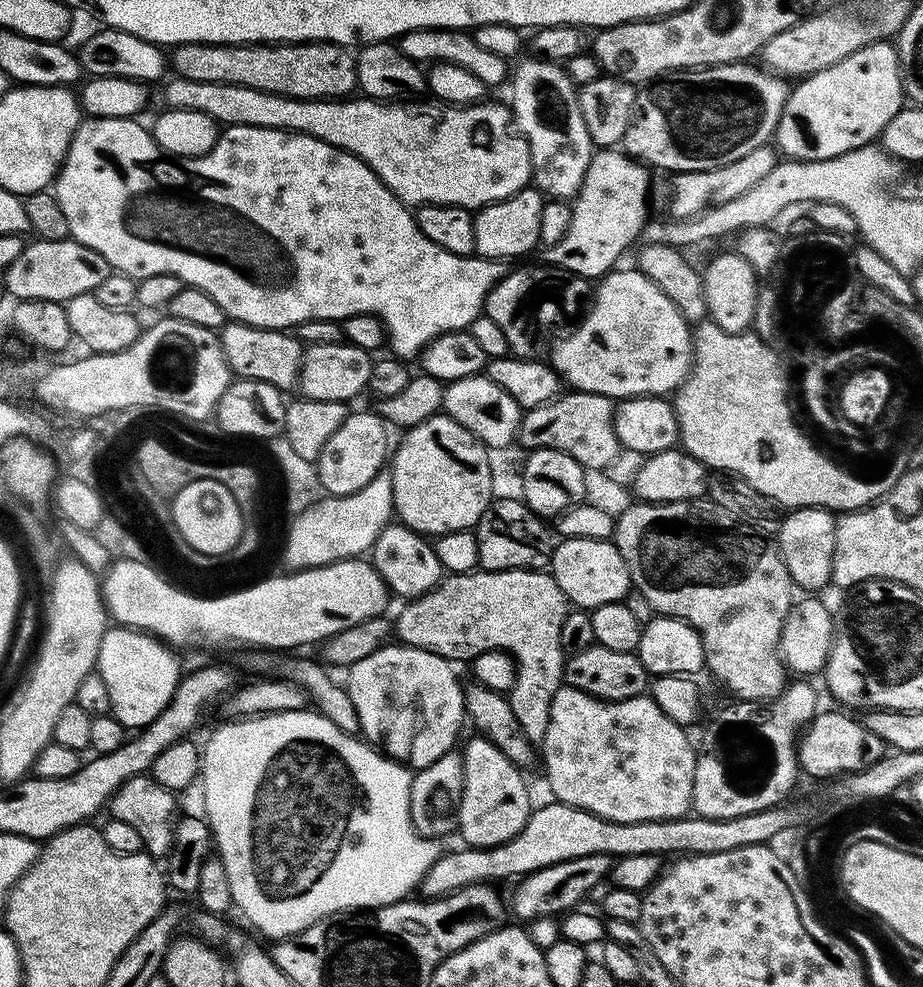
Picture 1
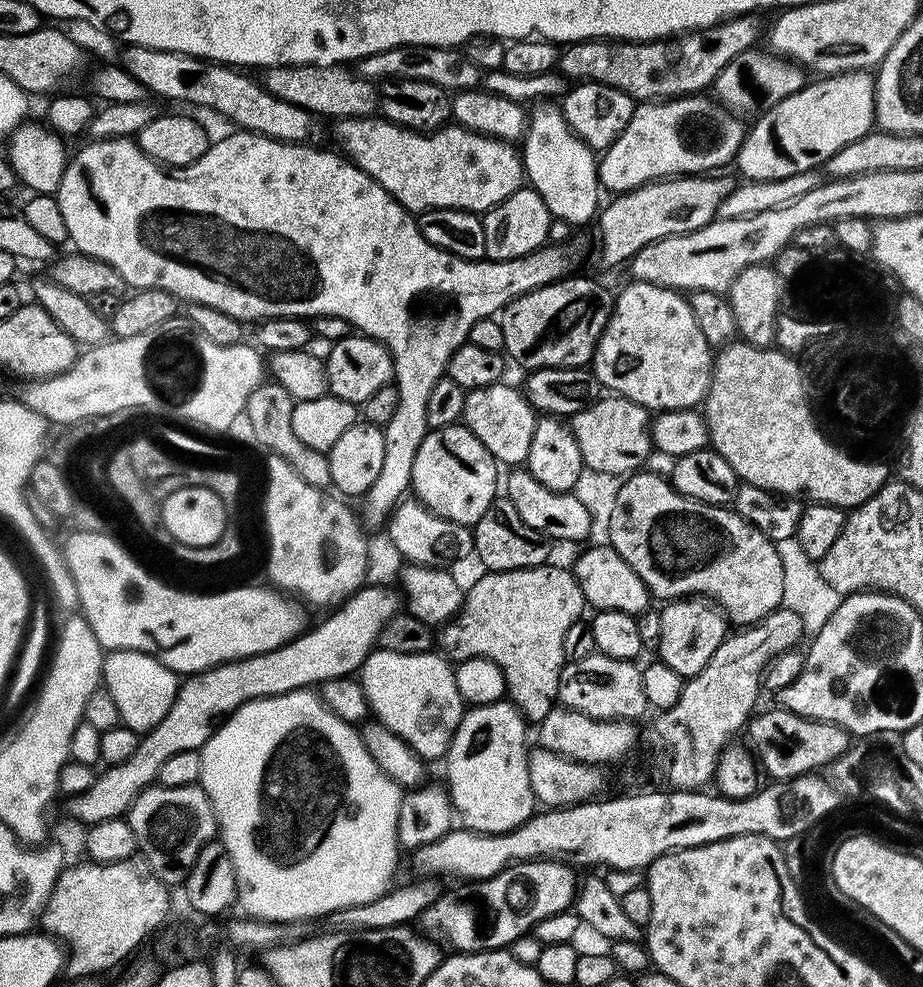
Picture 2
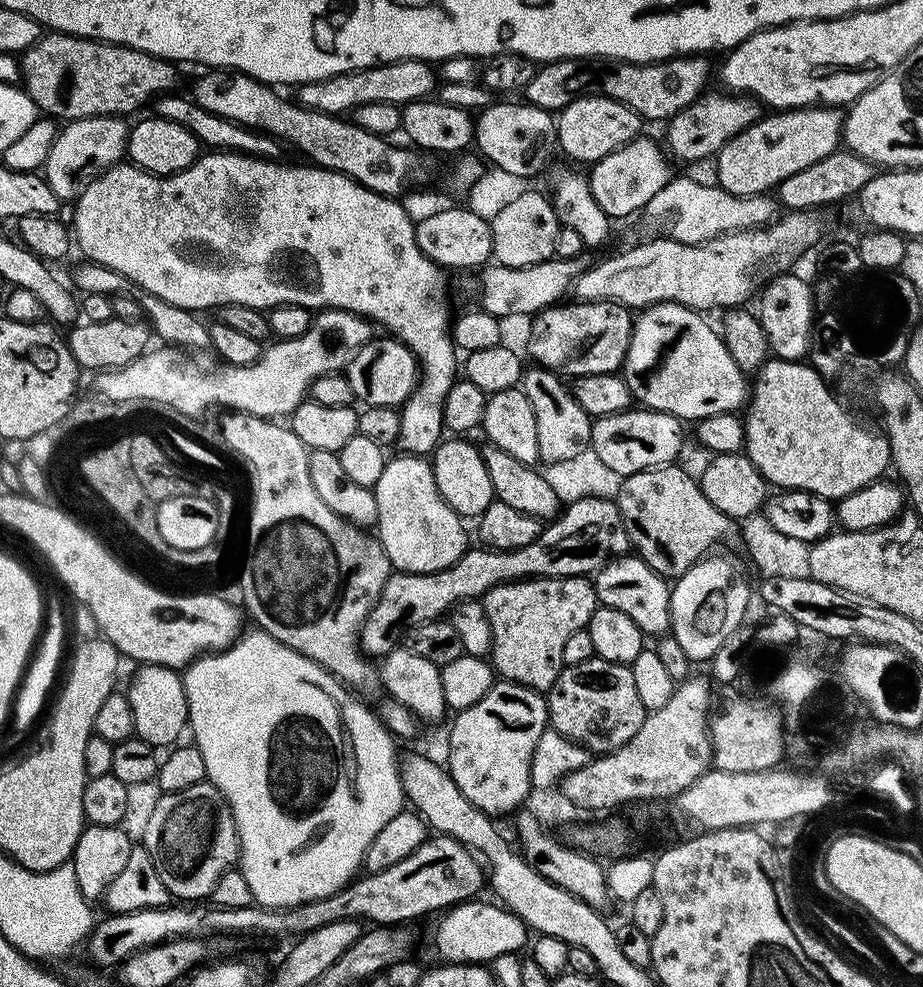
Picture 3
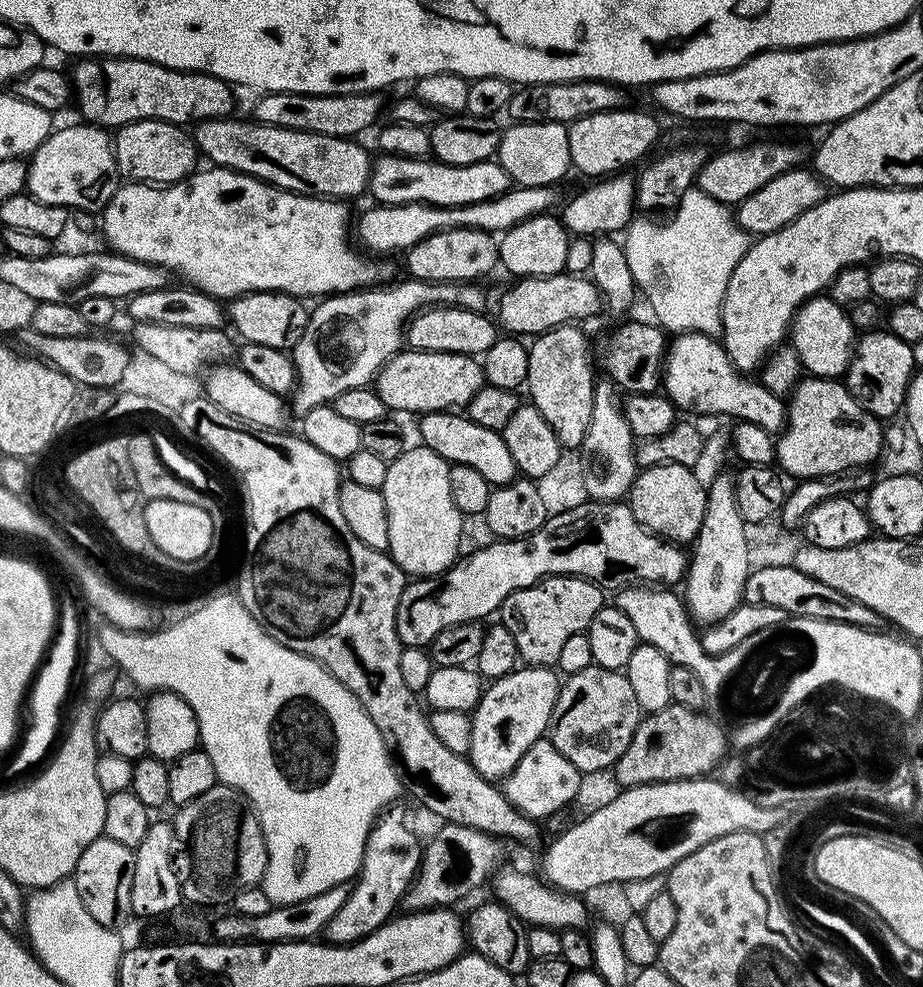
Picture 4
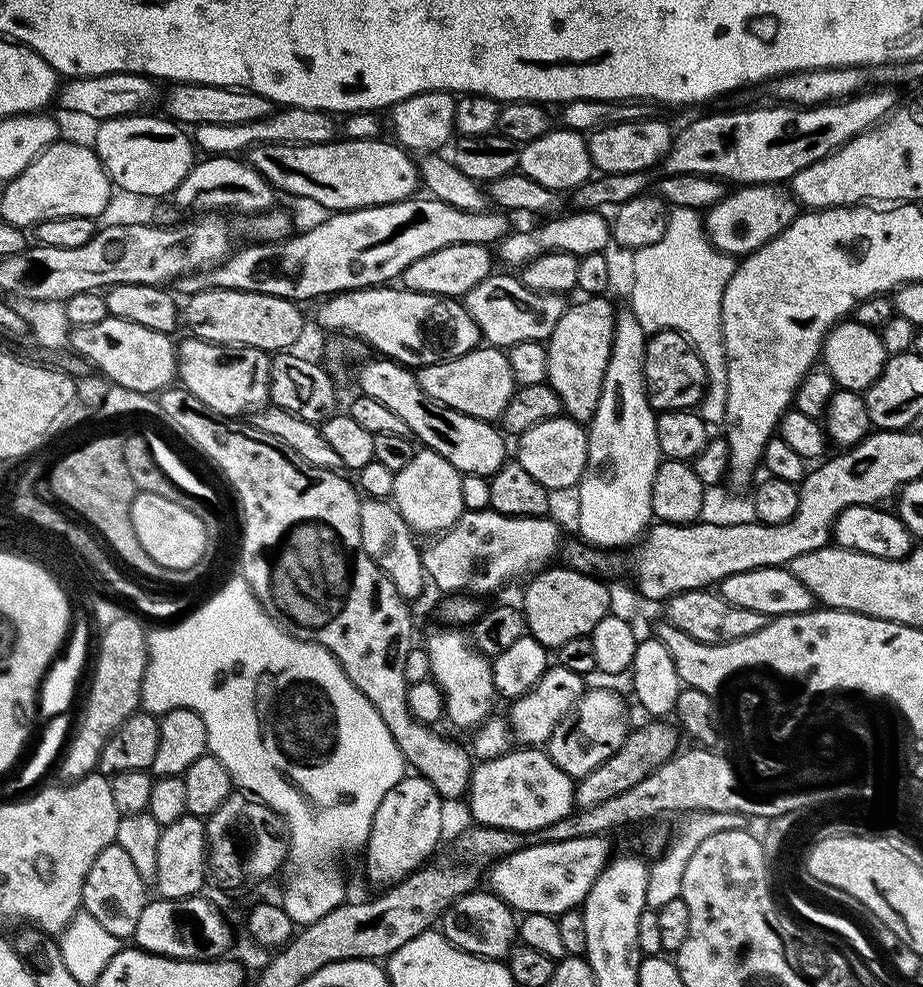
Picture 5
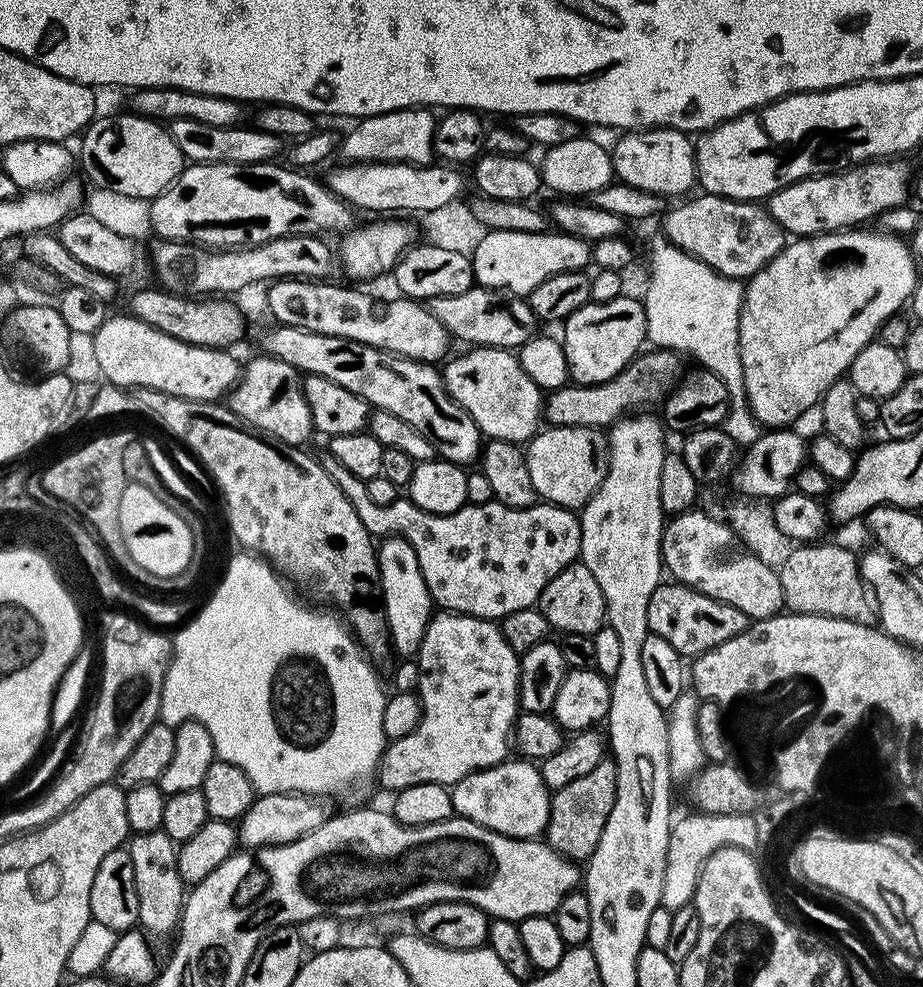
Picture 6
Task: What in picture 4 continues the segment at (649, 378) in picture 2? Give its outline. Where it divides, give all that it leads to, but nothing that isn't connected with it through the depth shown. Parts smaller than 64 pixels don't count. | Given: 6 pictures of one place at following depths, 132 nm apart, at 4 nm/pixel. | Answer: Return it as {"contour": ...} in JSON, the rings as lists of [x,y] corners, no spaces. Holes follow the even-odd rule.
{"contour":[[[682,332],[673,340],[676,341],[667,345],[662,365],[662,388],[677,409],[693,408],[696,412],[721,412],[724,416],[736,416],[737,421],[745,420],[754,426],[762,426],[773,434],[779,434],[787,428],[788,410],[785,401],[766,390],[759,379],[737,370],[719,339],[701,336],[699,332]]]}

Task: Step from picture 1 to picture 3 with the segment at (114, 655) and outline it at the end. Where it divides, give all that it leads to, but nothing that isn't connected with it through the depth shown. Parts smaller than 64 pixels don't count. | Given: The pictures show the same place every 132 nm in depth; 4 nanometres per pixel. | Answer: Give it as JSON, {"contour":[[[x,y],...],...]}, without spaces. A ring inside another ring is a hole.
{"contour":[[[145,664],[137,669],[126,687],[130,710],[134,710],[136,736],[157,750],[167,749],[175,745],[189,727],[188,703],[181,673],[174,668],[163,668],[161,664]]]}

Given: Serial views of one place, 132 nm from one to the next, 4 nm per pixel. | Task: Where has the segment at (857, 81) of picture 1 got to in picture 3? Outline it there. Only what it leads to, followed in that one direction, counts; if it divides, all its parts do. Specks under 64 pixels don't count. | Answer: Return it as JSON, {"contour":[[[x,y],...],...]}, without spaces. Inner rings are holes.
{"contour":[[[818,107],[789,108],[765,115],[716,153],[715,183],[739,196],[771,193],[783,180],[790,178],[790,174],[798,174],[798,170],[822,162],[826,154],[841,147],[844,116],[838,113],[836,108]]]}

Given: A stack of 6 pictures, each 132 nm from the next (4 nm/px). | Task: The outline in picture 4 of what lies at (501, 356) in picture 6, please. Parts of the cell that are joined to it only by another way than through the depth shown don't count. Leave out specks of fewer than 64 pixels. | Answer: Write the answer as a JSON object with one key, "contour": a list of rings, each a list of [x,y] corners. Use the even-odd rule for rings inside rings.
{"contour":[[[402,350],[384,363],[376,375],[374,387],[393,413],[423,414],[463,409],[485,383],[481,361],[475,356],[463,356],[457,352]]]}

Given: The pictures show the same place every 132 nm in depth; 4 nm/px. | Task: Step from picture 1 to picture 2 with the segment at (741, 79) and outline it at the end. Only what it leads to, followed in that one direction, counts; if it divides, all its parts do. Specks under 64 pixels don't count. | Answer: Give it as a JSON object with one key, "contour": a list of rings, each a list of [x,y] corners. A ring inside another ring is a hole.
{"contour":[[[708,94],[637,103],[626,130],[599,157],[601,185],[619,194],[669,176],[711,173],[735,161],[745,135],[745,121]]]}

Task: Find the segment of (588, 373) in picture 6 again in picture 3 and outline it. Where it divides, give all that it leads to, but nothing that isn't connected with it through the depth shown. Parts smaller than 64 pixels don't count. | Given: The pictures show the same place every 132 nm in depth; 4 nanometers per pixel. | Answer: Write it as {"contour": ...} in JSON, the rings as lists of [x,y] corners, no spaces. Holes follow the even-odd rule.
{"contour":[[[539,366],[529,367],[522,377],[522,391],[534,410],[534,422],[538,422],[538,454],[545,465],[569,461],[592,447],[593,417],[578,406],[571,387],[560,379],[551,368]]]}

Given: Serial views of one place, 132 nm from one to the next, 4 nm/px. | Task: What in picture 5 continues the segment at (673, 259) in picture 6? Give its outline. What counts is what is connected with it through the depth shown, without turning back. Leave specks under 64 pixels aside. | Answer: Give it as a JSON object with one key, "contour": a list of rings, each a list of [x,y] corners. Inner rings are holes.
{"contour":[[[672,208],[668,214],[666,234],[662,239],[654,242],[654,246],[635,249],[632,260],[632,304],[630,311],[638,318],[645,334],[661,332],[669,328],[681,332],[687,338],[696,353],[702,358],[708,375],[708,386],[704,396],[700,399],[698,411],[702,419],[709,426],[723,425],[726,418],[726,350],[724,349],[724,335],[722,334],[722,294],[734,274],[737,261],[725,252],[717,250],[707,231],[701,213],[695,208]]]}

